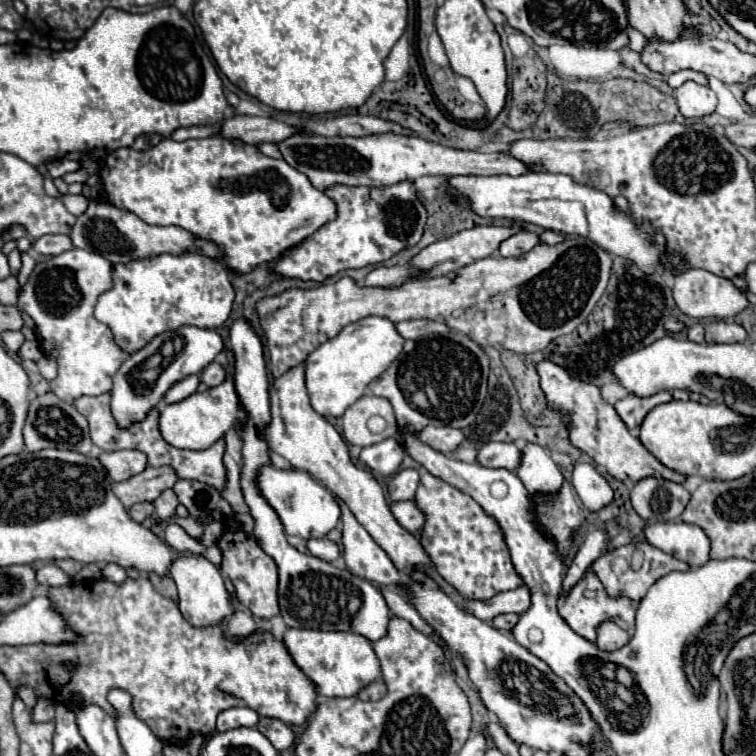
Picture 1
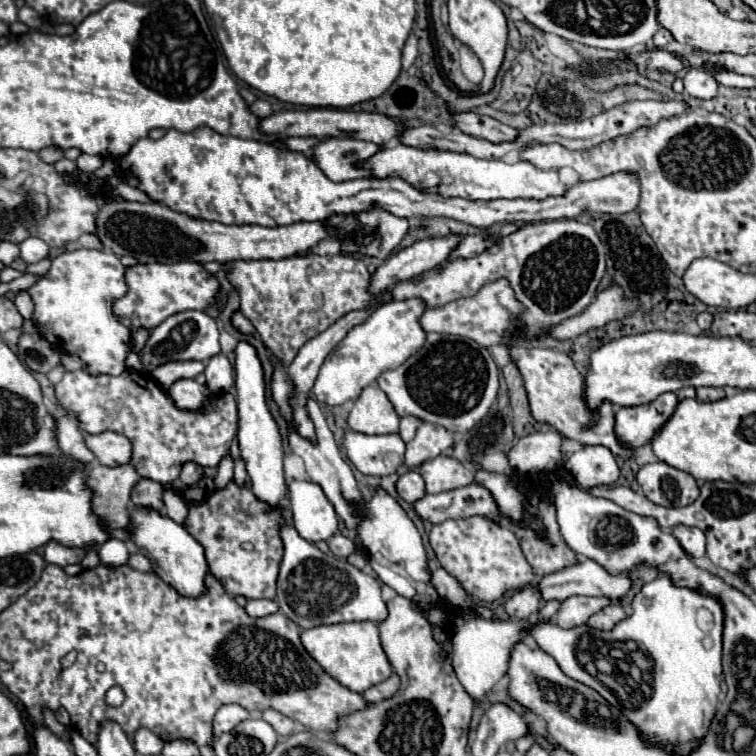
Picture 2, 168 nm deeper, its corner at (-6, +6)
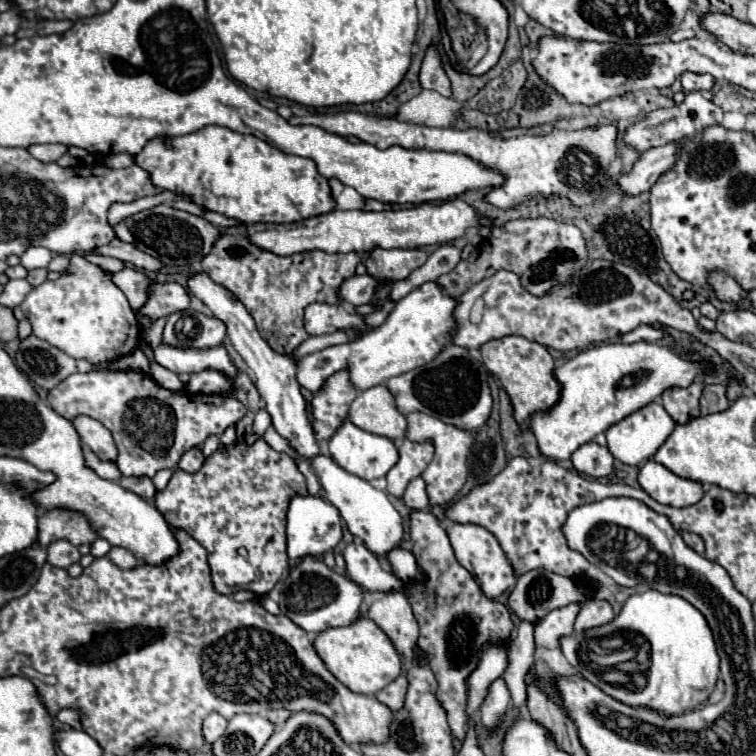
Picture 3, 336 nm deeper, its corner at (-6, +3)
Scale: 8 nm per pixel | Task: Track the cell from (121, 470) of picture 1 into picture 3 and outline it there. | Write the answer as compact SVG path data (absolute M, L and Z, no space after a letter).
M80 415L78 419L72 421L72 425L78 431L80 441L84 445L88 445L98 455L98 459L112 461L112 463L118 459L118 449L116 449L114 437L102 423L98 423L96 419L90 419L86 415Z

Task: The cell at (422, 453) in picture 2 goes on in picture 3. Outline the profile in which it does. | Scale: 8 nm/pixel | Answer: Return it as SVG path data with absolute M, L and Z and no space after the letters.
M406 439L400 445L398 453L400 453L400 461L386 475L388 493L394 497L400 497L402 491L406 489L406 485L428 467L428 463L434 457L434 443L432 441L412 443Z

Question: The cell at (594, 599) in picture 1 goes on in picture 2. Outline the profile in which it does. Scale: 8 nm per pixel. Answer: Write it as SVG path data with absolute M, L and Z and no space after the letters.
M584 596L566 598L560 602L560 610L556 612L556 624L560 628L582 626L594 612L602 610L612 602L618 604L618 600L608 600L608 598L584 598Z

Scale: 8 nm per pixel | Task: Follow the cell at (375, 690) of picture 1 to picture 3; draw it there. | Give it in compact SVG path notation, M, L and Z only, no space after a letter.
M404 675L396 677L390 685L386 685L384 689L380 689L374 697L384 703L386 707L390 707L392 711L398 711L404 705L404 697L406 697L406 689L408 689L408 681Z

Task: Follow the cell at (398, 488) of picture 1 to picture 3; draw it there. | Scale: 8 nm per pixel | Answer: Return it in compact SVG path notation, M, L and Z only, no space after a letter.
M416 477L408 483L404 495L402 495L404 503L410 507L410 509L416 509L416 511L424 511L428 507L428 495L426 495L426 485L424 485L424 479L422 477Z

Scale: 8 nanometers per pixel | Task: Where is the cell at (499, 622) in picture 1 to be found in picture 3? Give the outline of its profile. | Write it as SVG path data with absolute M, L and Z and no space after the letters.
M528 571L528 573L518 577L518 583L508 597L508 609L518 619L536 623L558 607L564 607L564 605L570 605L570 603L584 603L584 601L588 601L588 593L578 581L566 579L562 575L554 575L550 571Z

